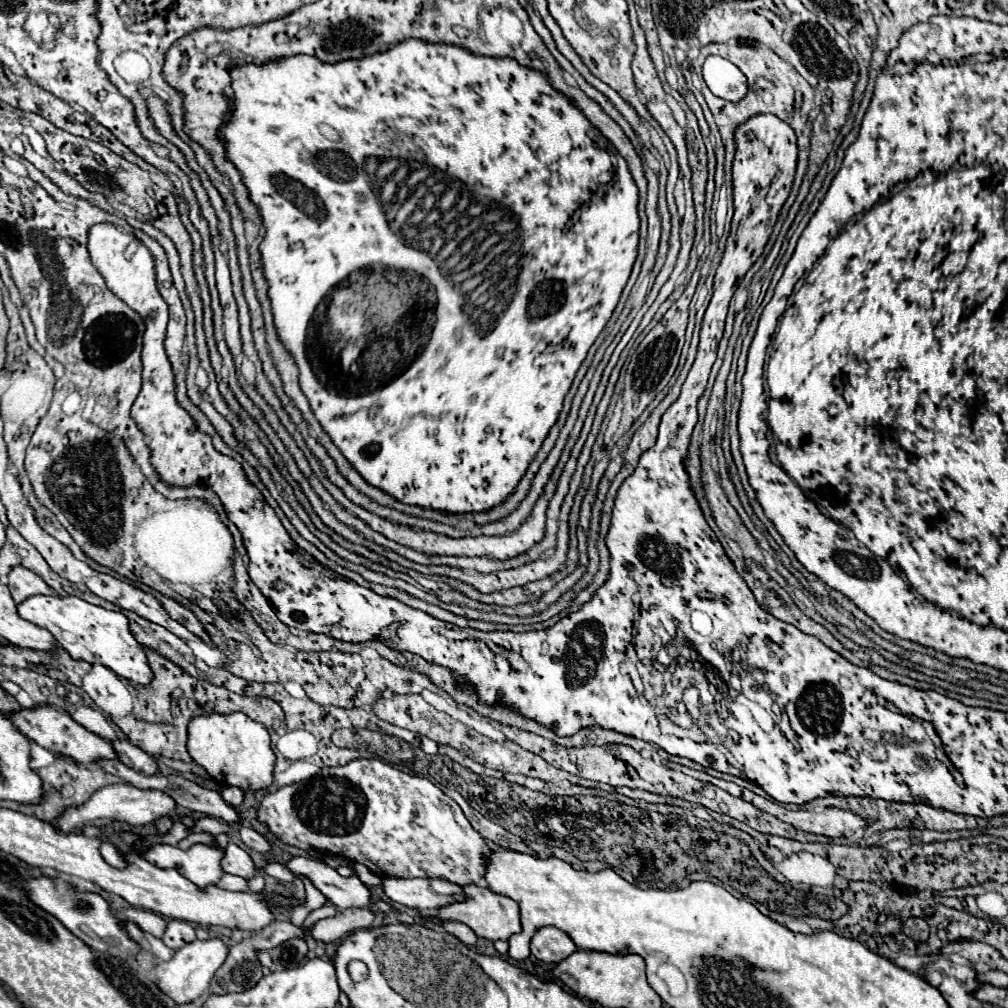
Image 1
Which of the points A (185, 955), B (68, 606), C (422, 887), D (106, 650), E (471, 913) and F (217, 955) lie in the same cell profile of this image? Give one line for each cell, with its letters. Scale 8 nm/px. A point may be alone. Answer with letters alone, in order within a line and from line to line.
A F
B D
C
E

